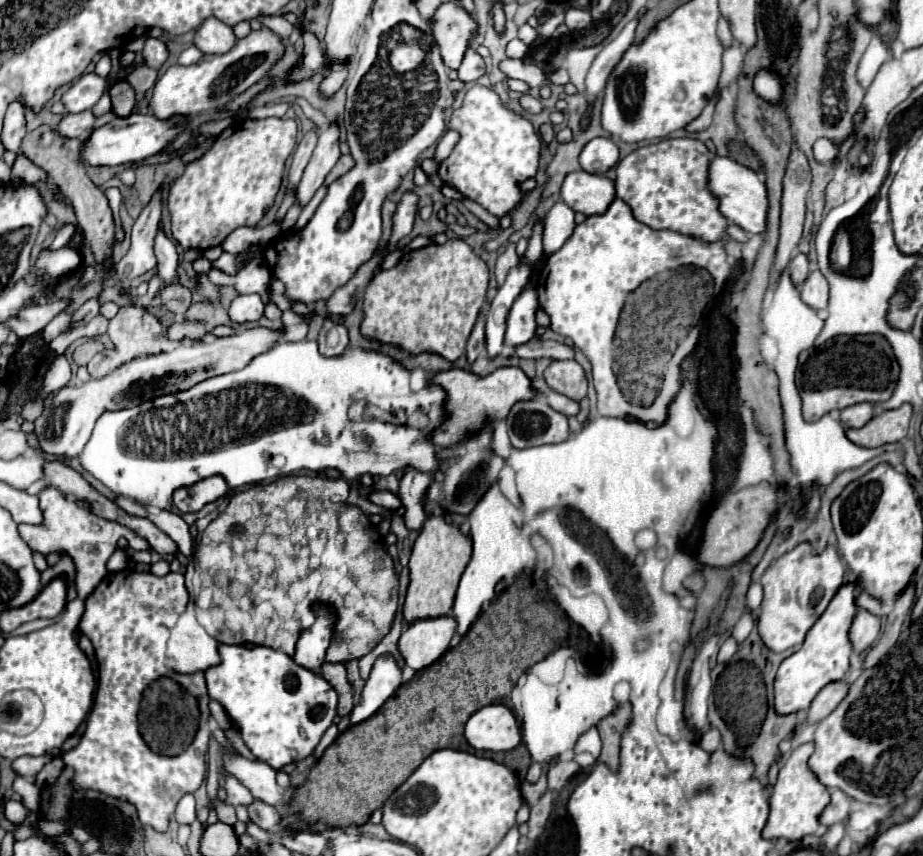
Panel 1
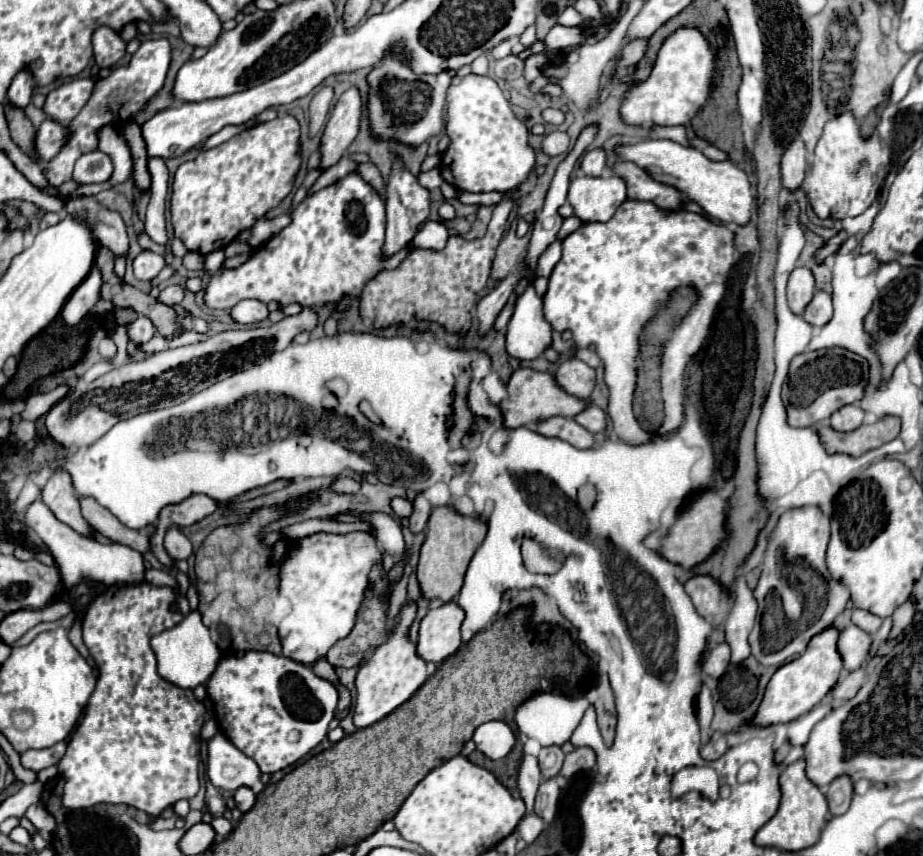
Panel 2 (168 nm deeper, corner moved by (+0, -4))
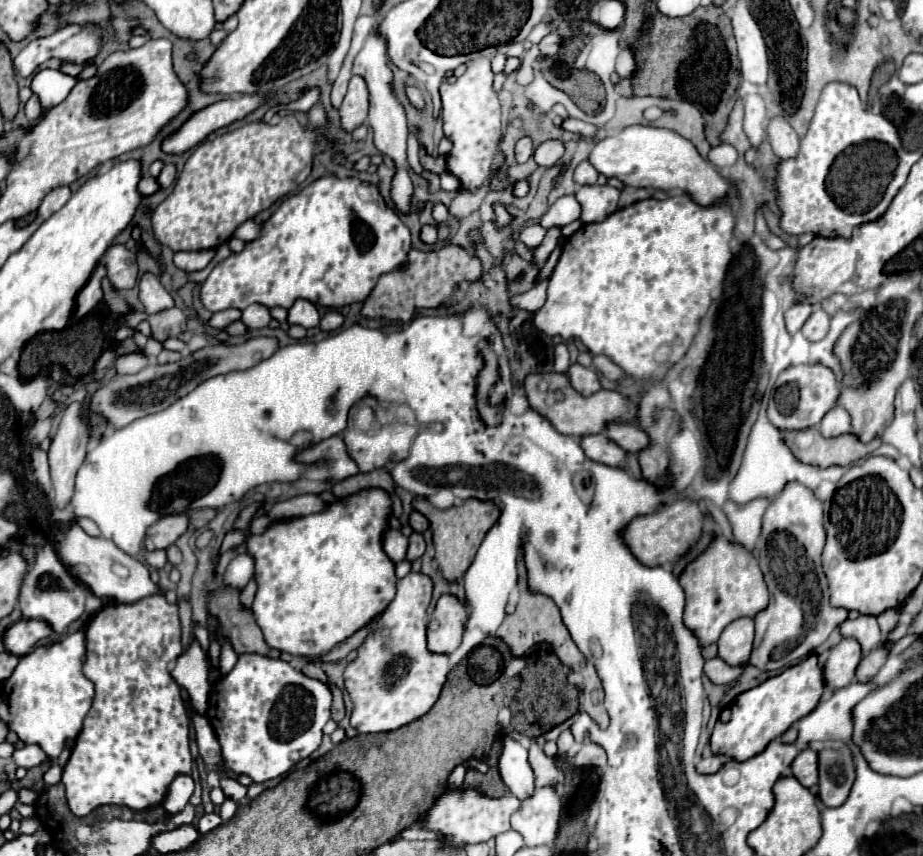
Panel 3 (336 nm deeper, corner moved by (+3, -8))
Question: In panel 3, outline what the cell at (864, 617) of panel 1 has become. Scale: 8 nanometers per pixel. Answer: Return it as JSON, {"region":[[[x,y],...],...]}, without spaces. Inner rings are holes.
{"region":[[[845,637],[835,645],[823,665],[825,685],[831,689],[841,689],[855,679],[855,667],[861,661],[861,647],[857,639]]]}

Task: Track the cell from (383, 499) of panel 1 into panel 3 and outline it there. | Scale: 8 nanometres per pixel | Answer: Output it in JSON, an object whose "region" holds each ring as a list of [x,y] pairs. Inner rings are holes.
{"region":[[[411,511],[411,513],[409,513],[409,525],[413,527],[413,531],[419,531],[419,533],[429,527],[427,519],[425,519],[419,511]]]}

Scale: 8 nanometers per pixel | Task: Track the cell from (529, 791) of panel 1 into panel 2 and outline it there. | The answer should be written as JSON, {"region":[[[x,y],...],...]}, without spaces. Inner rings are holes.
{"region":[[[552,745],[552,747],[544,747],[538,755],[538,761],[540,761],[540,769],[542,769],[542,775],[546,779],[550,779],[552,775],[558,775],[560,769],[562,769],[562,763],[564,763],[564,751],[558,747],[558,745]]]}

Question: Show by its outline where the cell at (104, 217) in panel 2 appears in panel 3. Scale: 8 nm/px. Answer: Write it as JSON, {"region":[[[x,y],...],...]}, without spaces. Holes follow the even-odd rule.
{"region":[[[111,245],[105,251],[103,263],[107,267],[107,277],[115,289],[125,291],[137,283],[137,261],[135,253],[125,245]]]}

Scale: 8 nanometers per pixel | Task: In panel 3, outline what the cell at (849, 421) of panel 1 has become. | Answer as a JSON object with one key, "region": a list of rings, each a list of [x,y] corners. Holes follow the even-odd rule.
{"region":[[[835,405],[821,421],[819,425],[821,433],[825,437],[837,437],[837,435],[843,435],[843,433],[849,433],[851,431],[851,415],[847,415],[847,411],[839,405]]]}

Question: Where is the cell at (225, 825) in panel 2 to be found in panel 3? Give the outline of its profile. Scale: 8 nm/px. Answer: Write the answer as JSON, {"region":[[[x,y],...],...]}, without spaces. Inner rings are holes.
{"region":[[[211,813],[211,815],[203,815],[203,817],[199,819],[197,829],[199,829],[199,833],[201,833],[201,835],[205,835],[205,833],[209,833],[209,831],[217,829],[219,825],[221,825],[221,817],[219,817],[217,813]]]}

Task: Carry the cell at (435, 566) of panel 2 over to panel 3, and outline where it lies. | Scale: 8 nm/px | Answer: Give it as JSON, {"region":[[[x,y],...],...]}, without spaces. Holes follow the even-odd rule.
{"region":[[[415,499],[413,509],[423,513],[429,519],[429,527],[433,531],[433,547],[435,547],[435,563],[439,565],[441,575],[445,581],[457,581],[465,575],[469,569],[485,533],[493,527],[493,523],[499,517],[499,509],[489,503],[489,501],[477,501],[477,499],[467,499],[461,507],[451,507],[445,511],[435,509],[427,499]]]}

